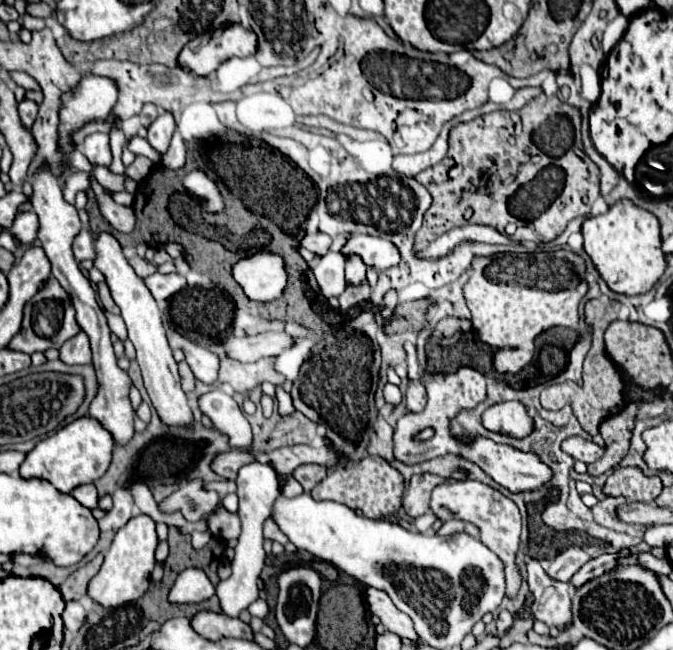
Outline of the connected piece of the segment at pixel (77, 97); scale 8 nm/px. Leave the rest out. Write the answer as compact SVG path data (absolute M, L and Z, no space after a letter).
M88 75L80 81L80 85L76 87L76 91L72 93L66 93L64 95L64 105L60 109L60 141L62 141L62 151L66 153L66 163L72 167L72 169L80 169L80 171L91 171L95 168L76 147L70 145L70 133L72 131L78 131L84 123L88 121L94 121L94 119L106 119L108 113L112 111L114 103L116 103L116 97L118 97L118 89L116 89L116 83L114 81L108 81L106 77L96 77L96 75Z

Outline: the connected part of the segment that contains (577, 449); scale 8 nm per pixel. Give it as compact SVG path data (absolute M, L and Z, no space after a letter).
M568 437L562 441L562 451L572 455L574 459L580 459L582 463L594 463L604 455L604 449L596 445L594 441L582 439L582 437Z

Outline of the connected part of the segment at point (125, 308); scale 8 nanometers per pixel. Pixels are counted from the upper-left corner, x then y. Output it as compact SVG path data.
M100 233L98 237L94 237L94 245L96 245L94 265L106 275L106 283L112 291L112 299L122 311L122 319L128 327L128 337L136 347L136 361L142 369L144 385L148 389L152 405L156 407L162 421L168 421L168 425L188 425L188 421L192 421L192 409L180 387L178 365L172 357L172 349L166 339L164 319L162 319L162 311L158 303L154 301L146 283L134 273L134 269L130 267L130 263L126 261L120 249L120 243L112 235Z

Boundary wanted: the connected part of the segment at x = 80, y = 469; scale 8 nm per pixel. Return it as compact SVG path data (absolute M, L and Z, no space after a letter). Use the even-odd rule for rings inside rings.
M80 417L56 431L52 437L42 439L20 465L20 477L46 479L60 493L70 493L74 487L92 483L106 473L112 459L112 447L112 435L98 421L92 421L90 417Z

